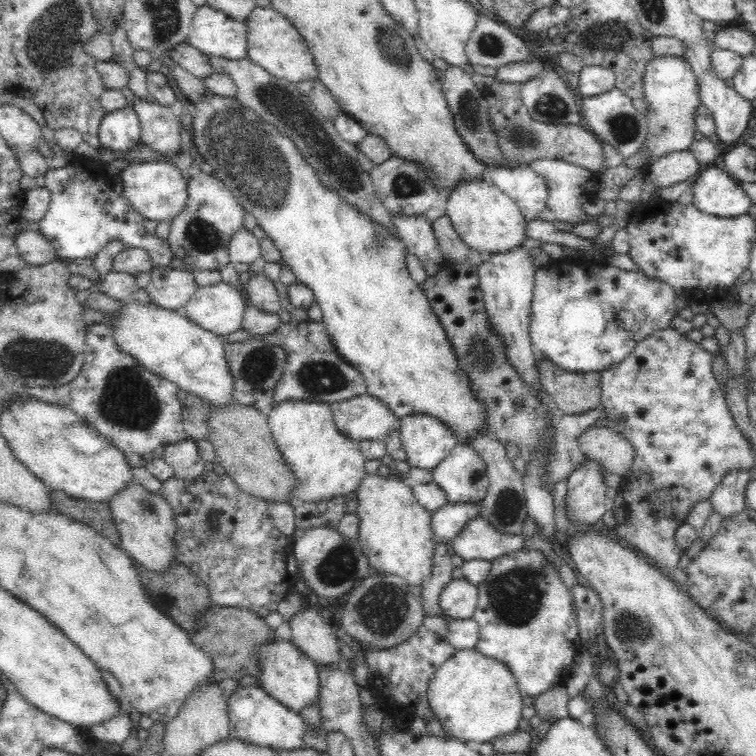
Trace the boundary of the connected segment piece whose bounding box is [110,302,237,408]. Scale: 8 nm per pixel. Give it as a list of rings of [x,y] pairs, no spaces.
[[[132,302],[124,304],[120,317],[110,324],[122,351],[140,361],[150,372],[169,380],[178,390],[197,396],[211,408],[228,408],[237,404],[224,340],[186,319],[183,311],[168,311],[152,302],[149,305]]]

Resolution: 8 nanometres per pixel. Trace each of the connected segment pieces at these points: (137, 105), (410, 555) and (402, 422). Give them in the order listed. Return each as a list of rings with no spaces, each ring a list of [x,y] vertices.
[[[136,98],[133,105],[139,118],[143,144],[169,158],[178,152],[181,125],[174,107],[164,107]]]
[[[364,476],[357,488],[360,517],[359,539],[370,566],[379,573],[399,576],[410,586],[421,586],[432,576],[435,546],[432,531],[432,513],[428,512],[413,495],[410,484],[396,476]]]
[[[428,413],[404,415],[398,420],[398,431],[407,453],[408,465],[428,471],[431,471],[446,456],[449,456],[459,443],[458,435],[454,433],[454,430],[450,429],[444,421]]]

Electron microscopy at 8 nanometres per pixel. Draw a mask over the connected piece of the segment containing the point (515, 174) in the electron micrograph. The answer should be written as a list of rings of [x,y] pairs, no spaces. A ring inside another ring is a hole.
[[[496,168],[494,186],[504,192],[518,206],[528,222],[539,219],[538,214],[547,208],[548,186],[542,176],[528,168]]]

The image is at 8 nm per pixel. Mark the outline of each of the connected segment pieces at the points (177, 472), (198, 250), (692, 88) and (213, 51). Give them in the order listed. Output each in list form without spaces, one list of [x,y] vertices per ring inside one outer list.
[[[186,438],[165,448],[163,460],[174,469],[174,476],[194,482],[203,476],[205,461],[195,440]]]
[[[202,171],[193,180],[188,180],[186,207],[171,221],[171,230],[167,242],[170,244],[172,253],[192,266],[192,269],[220,271],[224,266],[231,263],[229,260],[229,245],[234,234],[243,230],[244,222],[245,211],[242,209],[242,205],[238,204],[237,200],[232,197],[226,184],[218,180],[213,173],[206,175]]]
[[[660,56],[653,58],[646,64],[644,74],[644,98],[653,107],[653,112],[646,114],[648,117],[648,138],[646,138],[646,147],[652,153],[652,158],[648,164],[642,168],[641,172],[646,172],[648,165],[651,165],[657,158],[668,152],[683,151],[694,140],[695,130],[695,108],[700,104],[697,93],[697,84],[691,66],[681,56]]]
[[[208,5],[197,7],[186,42],[206,55],[240,60],[247,56],[247,26]]]

